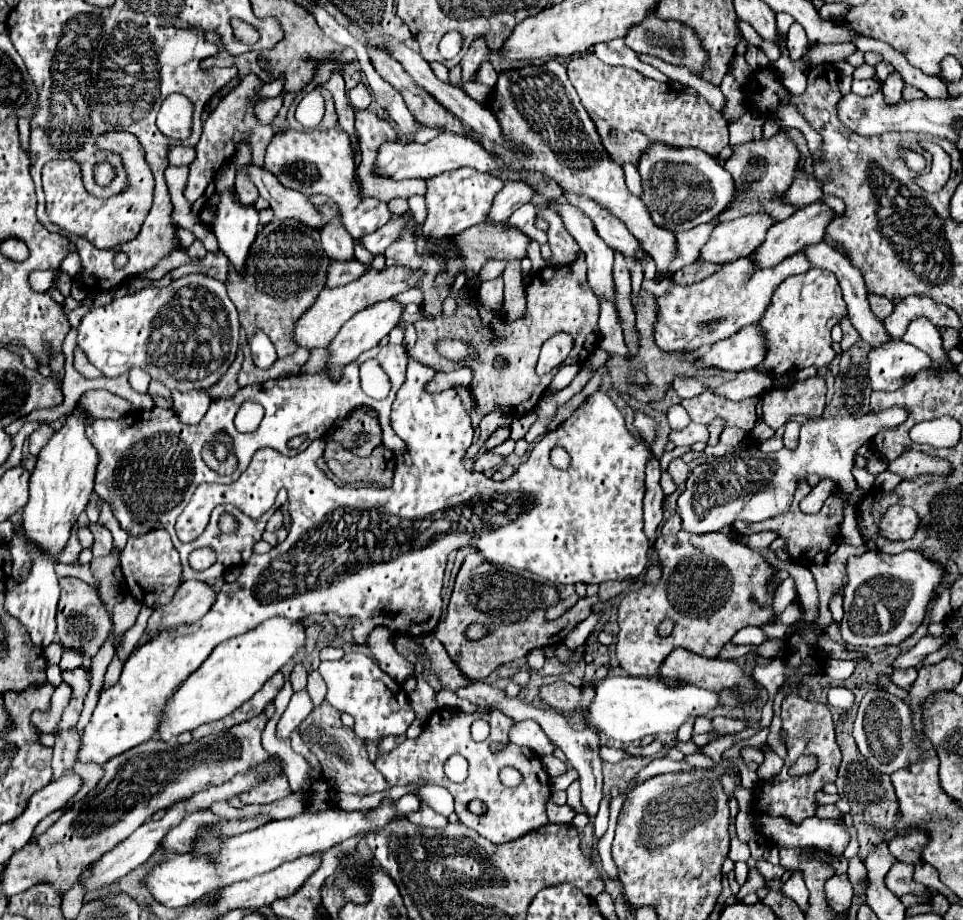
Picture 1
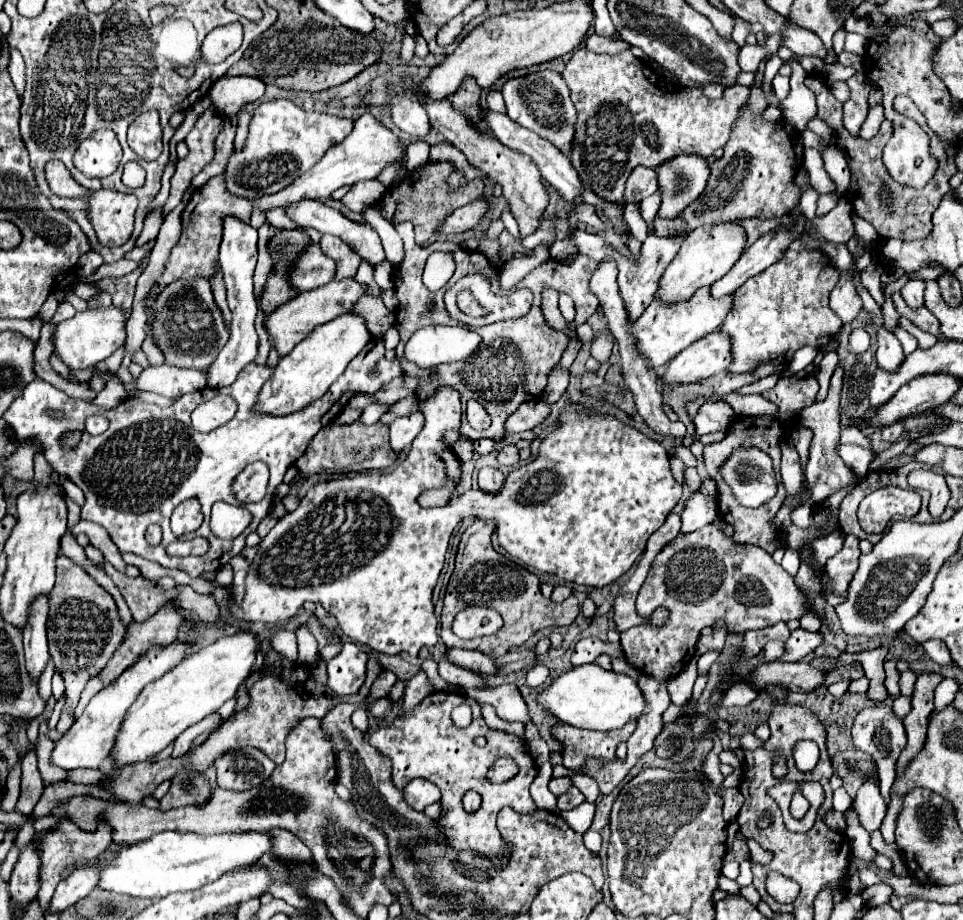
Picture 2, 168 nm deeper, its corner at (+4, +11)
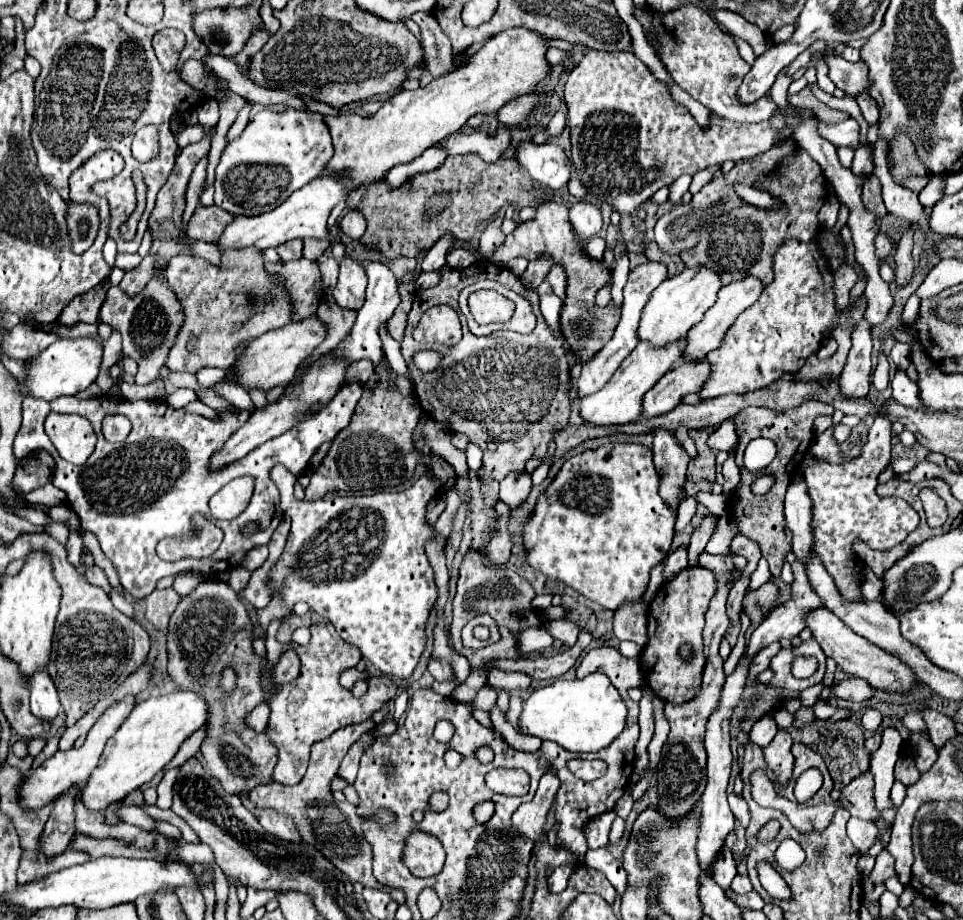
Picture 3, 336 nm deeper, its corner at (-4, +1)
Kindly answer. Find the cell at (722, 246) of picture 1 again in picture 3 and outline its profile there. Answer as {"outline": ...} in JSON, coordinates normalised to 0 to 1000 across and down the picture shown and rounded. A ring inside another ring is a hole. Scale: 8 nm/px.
{"outline":[[[729,287],[710,291],[706,298],[690,304],[679,317],[673,330],[669,333],[669,341],[665,348],[665,370],[675,370],[679,374],[696,372],[714,363],[714,359],[727,350],[731,339],[741,333],[746,315],[750,313],[748,298]]]}

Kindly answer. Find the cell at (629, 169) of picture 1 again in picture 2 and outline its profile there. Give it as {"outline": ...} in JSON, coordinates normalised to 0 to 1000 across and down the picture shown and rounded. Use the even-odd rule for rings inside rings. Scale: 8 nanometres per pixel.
{"outline":[[[660,183],[650,198],[650,220],[665,220],[683,207],[681,187],[677,183]]]}

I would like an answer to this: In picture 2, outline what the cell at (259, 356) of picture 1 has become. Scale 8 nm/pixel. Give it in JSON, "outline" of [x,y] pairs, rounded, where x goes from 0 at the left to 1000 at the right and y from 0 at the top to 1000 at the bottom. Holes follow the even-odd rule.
{"outline":[[[241,235],[233,237],[233,261],[228,265],[228,291],[233,298],[233,309],[237,317],[237,333],[241,337],[241,352],[239,352],[239,370],[228,380],[228,387],[222,391],[220,400],[216,400],[216,422],[231,422],[239,420],[247,404],[260,396],[266,389],[268,383],[268,363],[264,359],[264,346],[266,346],[266,326],[262,315],[262,298],[268,280],[268,252]]]}

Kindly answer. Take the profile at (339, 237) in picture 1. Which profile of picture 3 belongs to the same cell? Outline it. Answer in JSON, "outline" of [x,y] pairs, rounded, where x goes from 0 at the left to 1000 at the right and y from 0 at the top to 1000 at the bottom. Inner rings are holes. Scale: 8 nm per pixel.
{"outline":[[[357,278],[353,283],[353,300],[347,313],[347,324],[351,333],[372,337],[380,324],[380,309],[382,309],[382,302],[376,289],[368,280]]]}

